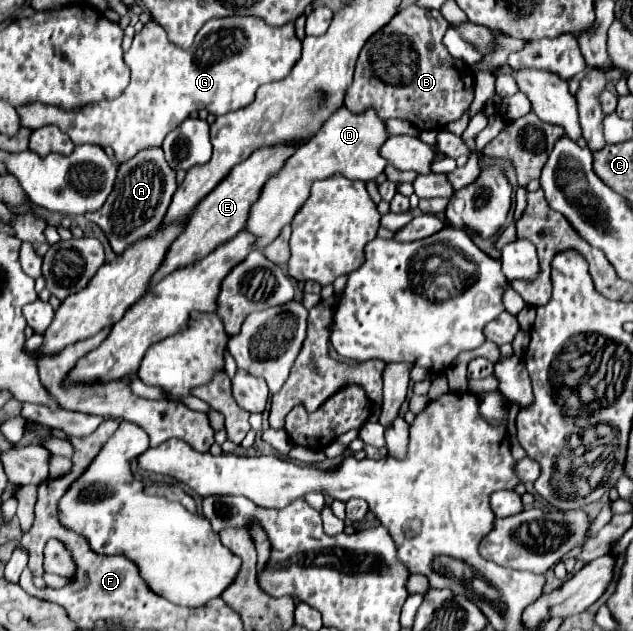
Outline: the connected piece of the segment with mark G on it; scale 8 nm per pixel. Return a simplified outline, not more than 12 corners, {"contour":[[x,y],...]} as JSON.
{"contour":[[208,20],[190,48],[150,22],[114,100],[24,104],[124,164],[192,112],[248,106],[288,76],[294,24]]}

